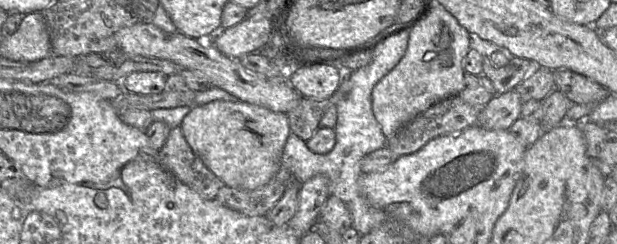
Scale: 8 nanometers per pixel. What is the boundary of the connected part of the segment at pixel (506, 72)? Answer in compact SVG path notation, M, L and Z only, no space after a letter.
M473 38L472 47L482 54L482 75L492 82L496 95L513 90L536 66L528 59L512 57L505 66L496 68L490 60L490 44L480 43Z

